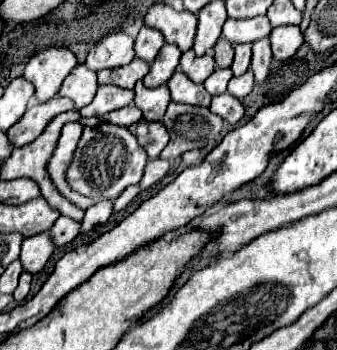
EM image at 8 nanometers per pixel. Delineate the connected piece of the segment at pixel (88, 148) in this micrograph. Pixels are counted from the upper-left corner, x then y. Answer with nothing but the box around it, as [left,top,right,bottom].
[68,124,148,198]

